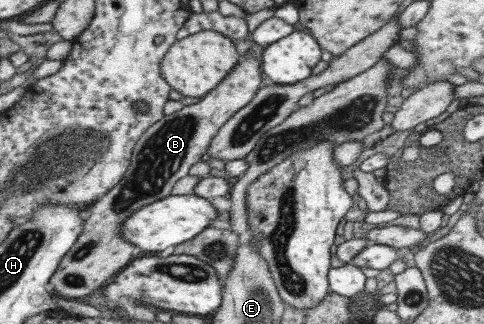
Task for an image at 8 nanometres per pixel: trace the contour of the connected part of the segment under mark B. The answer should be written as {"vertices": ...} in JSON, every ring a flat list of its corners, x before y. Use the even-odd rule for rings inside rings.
{"vertices":[[252,48,249,49,247,55,241,56,236,62,236,65,225,75,225,78,213,90,202,96,201,99,191,105,182,107,179,111,169,115,163,115,163,118,157,122,151,123,147,130,139,136,137,142,133,145,130,154,130,161,124,176,120,182,109,189,105,194,102,194,97,200,89,204,82,233,76,238,76,241,69,247,68,252,64,254,57,265,57,270,51,275,48,282,48,290,55,292,57,296,66,299,76,299,81,296,87,296,93,291,98,291,106,283,111,280,124,266,133,258,134,246,122,239,120,233,121,223,139,210,142,206,161,200,170,195,171,189,176,180,183,178,189,172,189,168,199,161,203,154,208,152,208,146,220,126,237,112,242,106,248,104,257,92,257,89,262,86,260,62,256,57,252,56]]}

